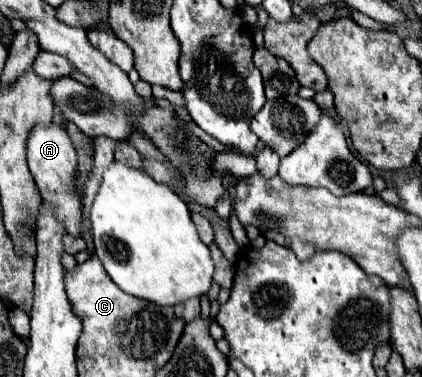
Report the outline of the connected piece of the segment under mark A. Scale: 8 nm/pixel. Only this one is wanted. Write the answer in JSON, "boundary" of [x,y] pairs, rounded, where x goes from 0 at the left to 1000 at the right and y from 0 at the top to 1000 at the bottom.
{"boundary":[[[123,324],[118,334],[85,329],[85,340],[76,340],[76,355],[66,355],[62,398],[66,398],[66,446],[100,515],[100,531],[128,541],[128,562],[152,589],[161,621],[190,626],[190,584],[194,584],[190,531],[180,499],[171,493],[175,488],[171,472],[180,462],[180,398],[161,366],[156,340],[137,334],[133,324]]]}

